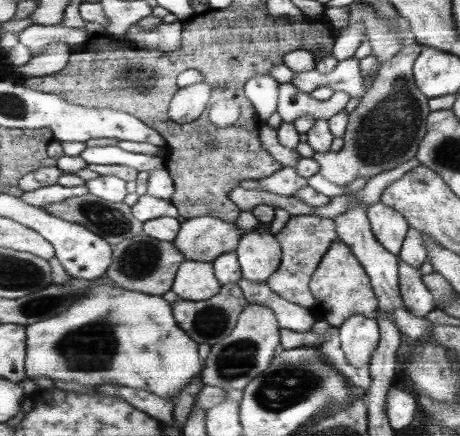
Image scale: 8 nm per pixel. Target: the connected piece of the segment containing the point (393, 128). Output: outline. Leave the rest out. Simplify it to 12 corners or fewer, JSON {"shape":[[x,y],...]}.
{"shape":[[423,47],[378,67],[343,148],[314,152],[337,186],[417,157],[430,114]]}

